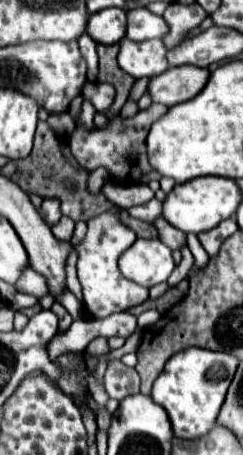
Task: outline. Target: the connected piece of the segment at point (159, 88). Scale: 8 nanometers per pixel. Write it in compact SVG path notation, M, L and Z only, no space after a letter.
M175 66L149 80L147 92L153 102L175 106L191 100L207 84L209 70L193 66Z

